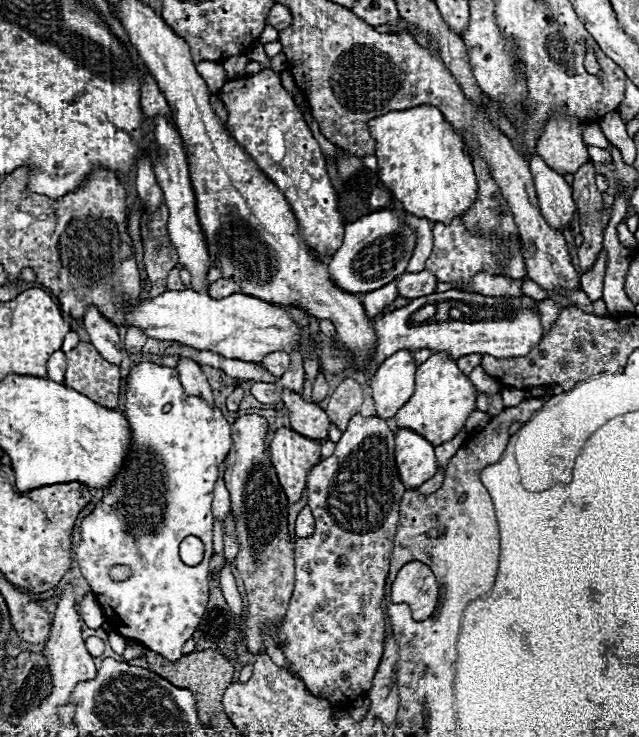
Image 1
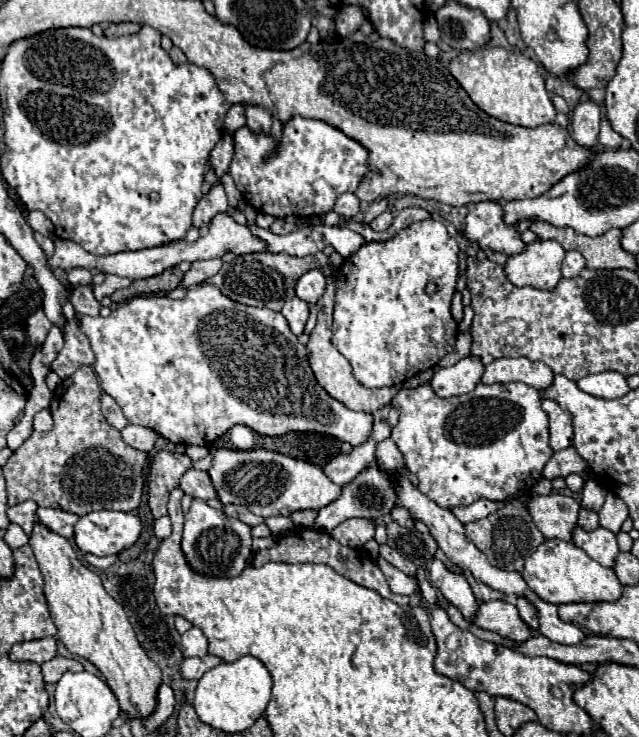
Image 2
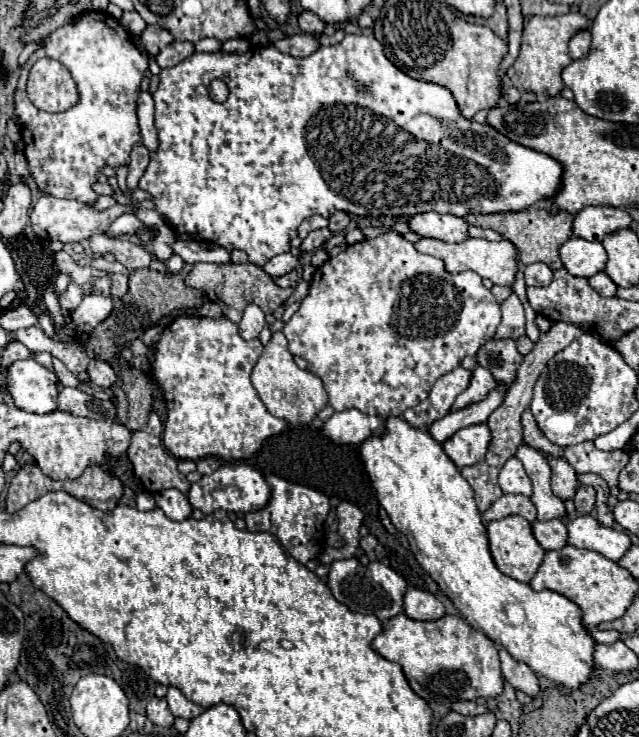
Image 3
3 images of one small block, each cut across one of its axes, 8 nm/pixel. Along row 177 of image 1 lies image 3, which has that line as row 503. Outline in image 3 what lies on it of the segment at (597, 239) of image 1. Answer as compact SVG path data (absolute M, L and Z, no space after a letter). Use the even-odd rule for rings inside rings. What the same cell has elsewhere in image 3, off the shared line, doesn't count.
M578 486L578 492L574 496L574 506L580 514L590 514L596 504L596 490L592 486Z

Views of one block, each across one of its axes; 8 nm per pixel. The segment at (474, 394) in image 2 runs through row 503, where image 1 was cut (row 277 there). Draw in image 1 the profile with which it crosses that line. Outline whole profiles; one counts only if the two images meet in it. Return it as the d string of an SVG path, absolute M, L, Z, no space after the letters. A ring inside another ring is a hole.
M454 218L448 226L436 222L432 228L434 248L426 260L426 270L430 270L438 282L464 282L468 284L478 272L492 276L502 276L506 262L512 258L512 252L506 248L506 240L494 234L480 234L478 230L468 230L460 218Z

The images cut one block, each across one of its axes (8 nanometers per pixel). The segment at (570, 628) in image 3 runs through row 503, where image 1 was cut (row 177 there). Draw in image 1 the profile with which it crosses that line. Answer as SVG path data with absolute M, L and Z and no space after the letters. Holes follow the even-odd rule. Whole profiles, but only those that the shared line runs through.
M422 104L394 110L370 120L368 128L376 140L380 182L402 202L408 214L448 224L472 206L476 198L476 178L470 154L464 140L436 106Z

